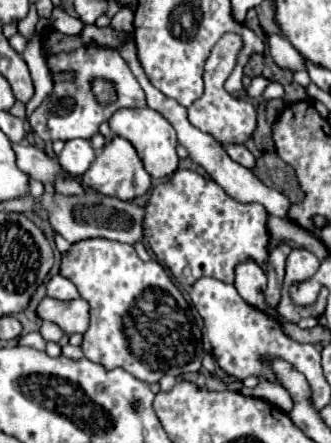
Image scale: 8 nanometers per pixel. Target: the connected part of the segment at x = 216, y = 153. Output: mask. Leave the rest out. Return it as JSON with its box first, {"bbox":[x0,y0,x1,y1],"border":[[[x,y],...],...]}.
{"bbox":[117,38,291,218],"border":[[[133,38],[125,40],[125,42],[119,46],[117,52],[119,52],[121,58],[129,64],[131,72],[135,74],[135,78],[137,78],[139,84],[141,84],[141,88],[145,90],[147,106],[153,108],[153,110],[157,110],[159,114],[163,114],[163,116],[171,122],[171,126],[173,126],[175,132],[177,132],[179,144],[189,152],[189,158],[191,158],[193,162],[197,162],[199,166],[203,166],[203,168],[207,170],[207,174],[209,174],[231,198],[235,198],[235,200],[239,200],[239,202],[259,202],[259,204],[263,204],[263,206],[267,208],[269,214],[279,216],[279,218],[285,218],[285,216],[287,216],[287,210],[289,210],[291,202],[289,202],[281,192],[277,192],[277,190],[273,190],[273,188],[267,188],[259,178],[253,176],[251,170],[247,170],[245,166],[239,166],[235,160],[231,160],[229,154],[225,152],[225,148],[223,148],[219,142],[215,142],[215,138],[211,138],[211,134],[201,132],[199,128],[191,126],[191,122],[189,122],[189,118],[187,118],[187,108],[185,108],[185,106],[179,106],[179,102],[175,102],[173,98],[167,98],[161,90],[157,90],[157,88],[147,80],[147,76],[145,76],[141,64],[139,64],[139,60],[137,60],[137,52],[135,52]]]}

